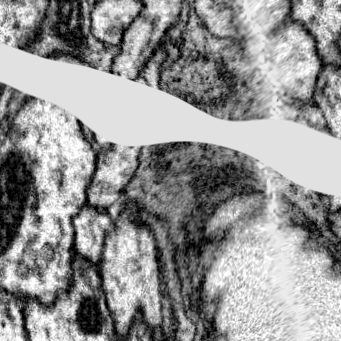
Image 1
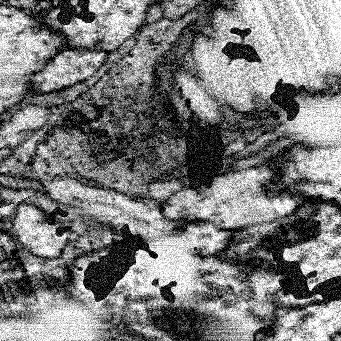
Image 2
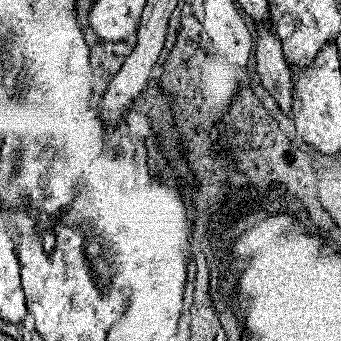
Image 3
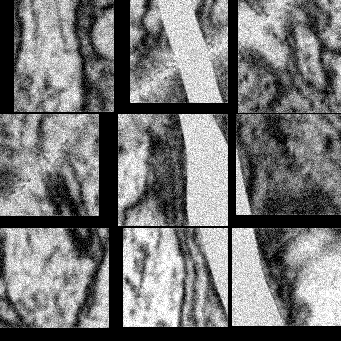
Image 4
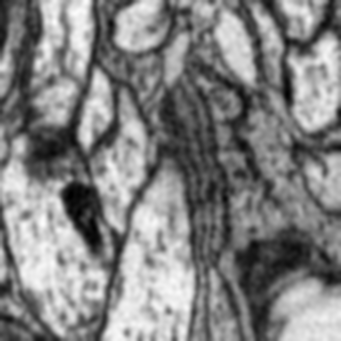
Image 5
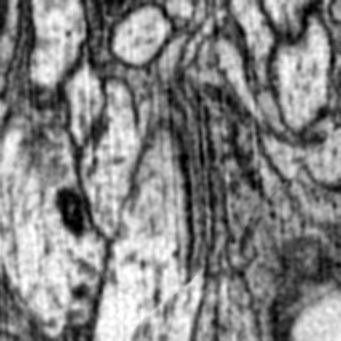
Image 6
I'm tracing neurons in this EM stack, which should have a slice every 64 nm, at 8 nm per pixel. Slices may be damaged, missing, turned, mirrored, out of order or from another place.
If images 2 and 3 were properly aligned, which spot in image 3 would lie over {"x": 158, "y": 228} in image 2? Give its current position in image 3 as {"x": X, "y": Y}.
{"x": 102, "y": 129}

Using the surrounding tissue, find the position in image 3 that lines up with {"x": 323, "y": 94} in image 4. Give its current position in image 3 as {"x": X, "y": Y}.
{"x": 282, "y": 97}

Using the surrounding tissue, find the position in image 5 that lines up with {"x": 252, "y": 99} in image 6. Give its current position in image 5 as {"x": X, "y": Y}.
{"x": 261, "y": 90}

